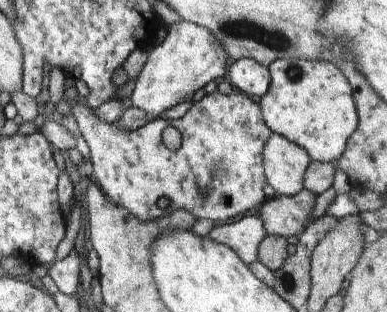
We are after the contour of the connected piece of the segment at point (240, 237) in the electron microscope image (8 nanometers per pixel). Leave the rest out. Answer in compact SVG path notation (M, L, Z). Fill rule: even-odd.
M257 216L243 217L239 221L219 225L211 230L209 239L227 245L247 265L258 261L258 247L261 240L269 235L263 220Z

